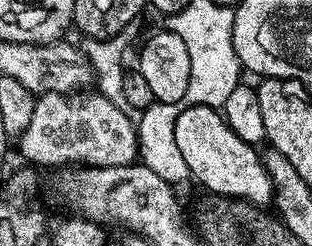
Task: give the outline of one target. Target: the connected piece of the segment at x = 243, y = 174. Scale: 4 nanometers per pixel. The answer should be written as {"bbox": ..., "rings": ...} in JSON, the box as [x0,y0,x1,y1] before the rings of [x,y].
{"bbox":[175,106,273,207],"rings":[[[184,106],[175,123],[175,143],[189,169],[197,179],[216,196],[228,196],[248,200],[265,207],[273,200],[271,179],[265,169],[262,156],[227,125],[222,114],[213,107]]]}

